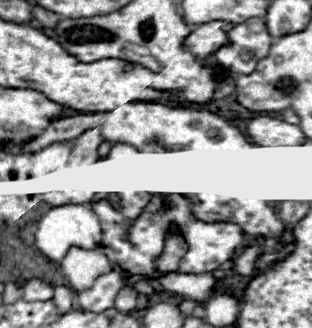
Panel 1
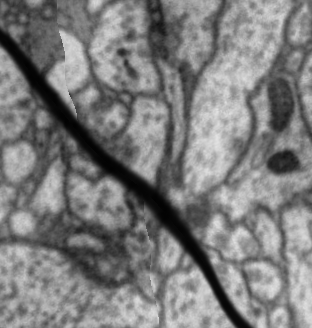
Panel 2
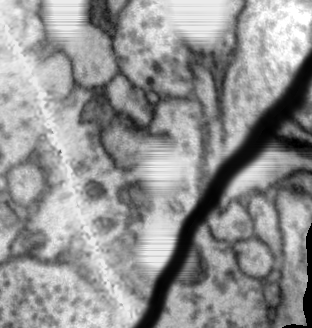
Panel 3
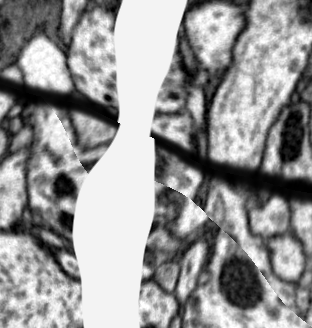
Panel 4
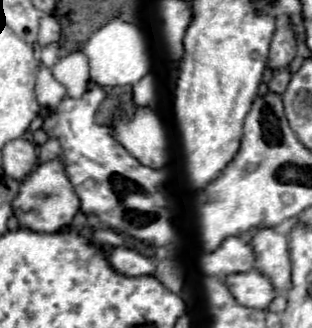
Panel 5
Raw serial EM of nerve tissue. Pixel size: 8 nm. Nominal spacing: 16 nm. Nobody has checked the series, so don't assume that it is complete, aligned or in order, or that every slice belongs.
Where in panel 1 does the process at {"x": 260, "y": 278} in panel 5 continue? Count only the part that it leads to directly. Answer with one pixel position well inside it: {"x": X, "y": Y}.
{"x": 288, "y": 13}

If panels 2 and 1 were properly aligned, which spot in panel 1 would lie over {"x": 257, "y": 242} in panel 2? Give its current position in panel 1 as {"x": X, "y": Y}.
{"x": 250, "y": 19}

